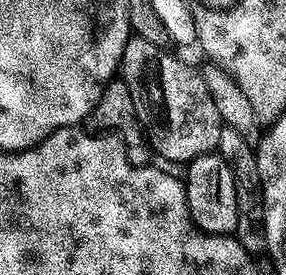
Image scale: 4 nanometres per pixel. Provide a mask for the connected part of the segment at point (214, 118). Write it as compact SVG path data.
M131 36L123 48L119 67L120 81L133 86L131 100L137 98L135 112L141 110L137 118L145 118L141 123L150 151L169 162L194 162L199 156L216 151L223 125L215 100L207 92L207 84L196 69L180 62L168 49L152 46L147 40Z

